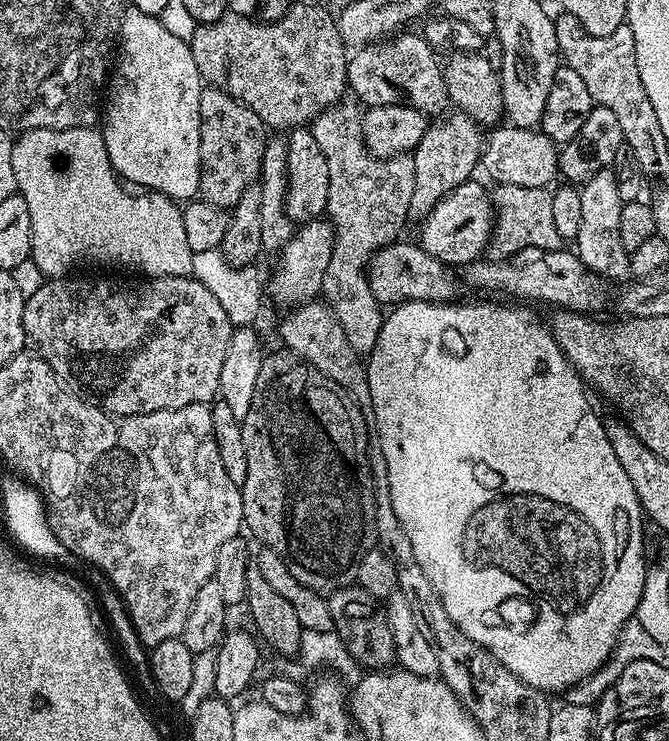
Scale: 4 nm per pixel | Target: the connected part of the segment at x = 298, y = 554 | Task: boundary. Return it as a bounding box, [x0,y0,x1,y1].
[240,350,377,594]

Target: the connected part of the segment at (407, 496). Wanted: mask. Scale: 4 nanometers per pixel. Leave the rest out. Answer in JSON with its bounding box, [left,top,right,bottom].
[366,300,646,694]

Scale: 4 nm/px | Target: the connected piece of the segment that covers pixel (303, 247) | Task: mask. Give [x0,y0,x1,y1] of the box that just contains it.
[266,219,332,310]

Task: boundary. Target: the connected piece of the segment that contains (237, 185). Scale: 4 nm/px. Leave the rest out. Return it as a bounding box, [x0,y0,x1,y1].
[198,86,270,210]

